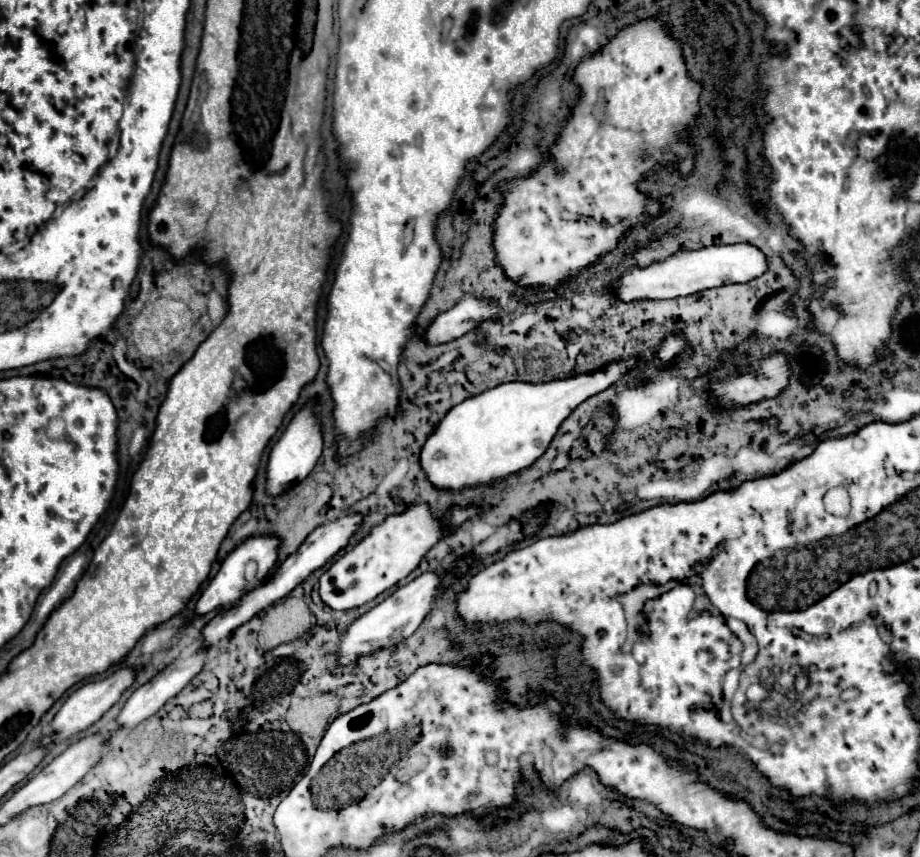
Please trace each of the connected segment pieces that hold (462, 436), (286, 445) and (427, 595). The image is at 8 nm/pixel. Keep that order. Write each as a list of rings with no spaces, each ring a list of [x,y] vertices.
[[[628,358],[594,374],[544,384],[506,382],[466,398],[446,412],[422,448],[420,464],[428,482],[438,490],[464,490],[494,484],[532,466],[546,452],[568,414],[586,398],[614,384],[634,364],[636,358]]]
[[[310,402],[292,418],[288,428],[280,436],[280,440],[270,450],[270,458],[266,464],[266,494],[276,496],[280,494],[280,488],[282,490],[292,488],[294,484],[302,482],[310,474],[310,470],[318,462],[318,456],[322,454],[322,434],[320,432],[322,432],[320,422],[314,418],[312,402]]]
[[[426,572],[426,574],[418,576],[416,580],[412,580],[410,584],[398,588],[392,596],[388,596],[384,602],[380,602],[378,606],[368,610],[364,616],[356,618],[344,630],[344,634],[340,638],[340,646],[338,646],[338,652],[336,652],[336,664],[338,666],[348,666],[364,654],[374,654],[376,650],[396,646],[398,642],[412,636],[418,630],[418,626],[422,624],[428,610],[432,608],[432,598],[438,592],[438,584],[440,584],[440,578],[432,572]]]

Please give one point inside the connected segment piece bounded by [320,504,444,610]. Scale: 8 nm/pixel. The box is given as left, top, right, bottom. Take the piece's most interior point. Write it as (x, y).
(391, 551)

